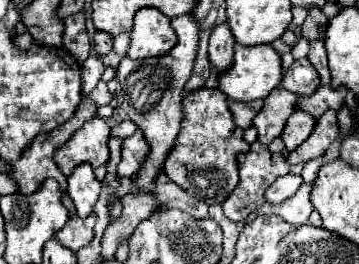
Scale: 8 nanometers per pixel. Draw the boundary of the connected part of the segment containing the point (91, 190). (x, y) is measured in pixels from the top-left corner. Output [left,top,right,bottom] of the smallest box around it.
[66,163,102,219]

